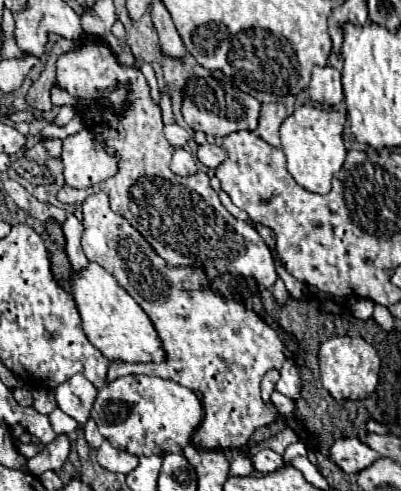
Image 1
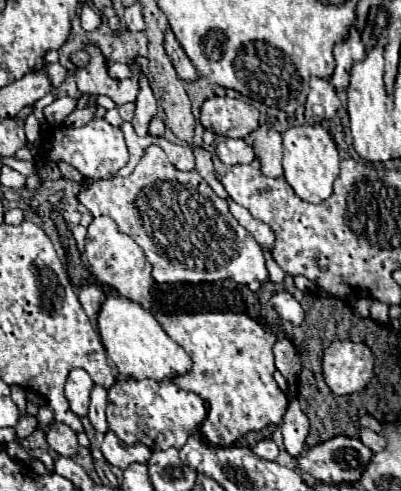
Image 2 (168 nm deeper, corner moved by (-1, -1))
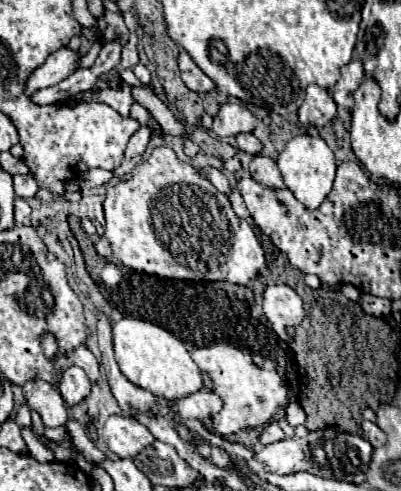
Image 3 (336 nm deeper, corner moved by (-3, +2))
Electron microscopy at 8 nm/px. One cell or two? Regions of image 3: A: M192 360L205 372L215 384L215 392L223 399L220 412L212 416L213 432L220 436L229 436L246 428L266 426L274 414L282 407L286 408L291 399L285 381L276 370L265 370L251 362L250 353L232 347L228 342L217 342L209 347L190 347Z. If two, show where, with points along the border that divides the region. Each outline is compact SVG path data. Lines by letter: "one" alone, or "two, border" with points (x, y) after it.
A: one

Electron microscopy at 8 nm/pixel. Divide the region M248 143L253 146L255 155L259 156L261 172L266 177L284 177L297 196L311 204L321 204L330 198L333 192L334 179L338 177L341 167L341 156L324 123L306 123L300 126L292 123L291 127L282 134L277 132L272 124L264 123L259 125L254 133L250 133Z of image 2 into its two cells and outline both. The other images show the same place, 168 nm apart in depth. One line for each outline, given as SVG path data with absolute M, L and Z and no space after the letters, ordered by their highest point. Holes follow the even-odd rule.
M264 123L248 137L255 155L261 161L261 172L266 177L283 177L283 140L272 124Z
M292 123L291 127L281 134L281 137L283 140L283 177L294 189L297 196L311 204L321 204L321 202L330 198L333 192L334 179L338 177L341 167L341 156L324 123L306 123L300 126Z

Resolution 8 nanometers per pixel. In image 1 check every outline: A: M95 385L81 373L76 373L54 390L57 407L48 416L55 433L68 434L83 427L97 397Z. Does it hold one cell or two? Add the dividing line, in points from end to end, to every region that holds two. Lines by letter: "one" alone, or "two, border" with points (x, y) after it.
A: two, border (57, 406), (72, 416), (80, 426)

